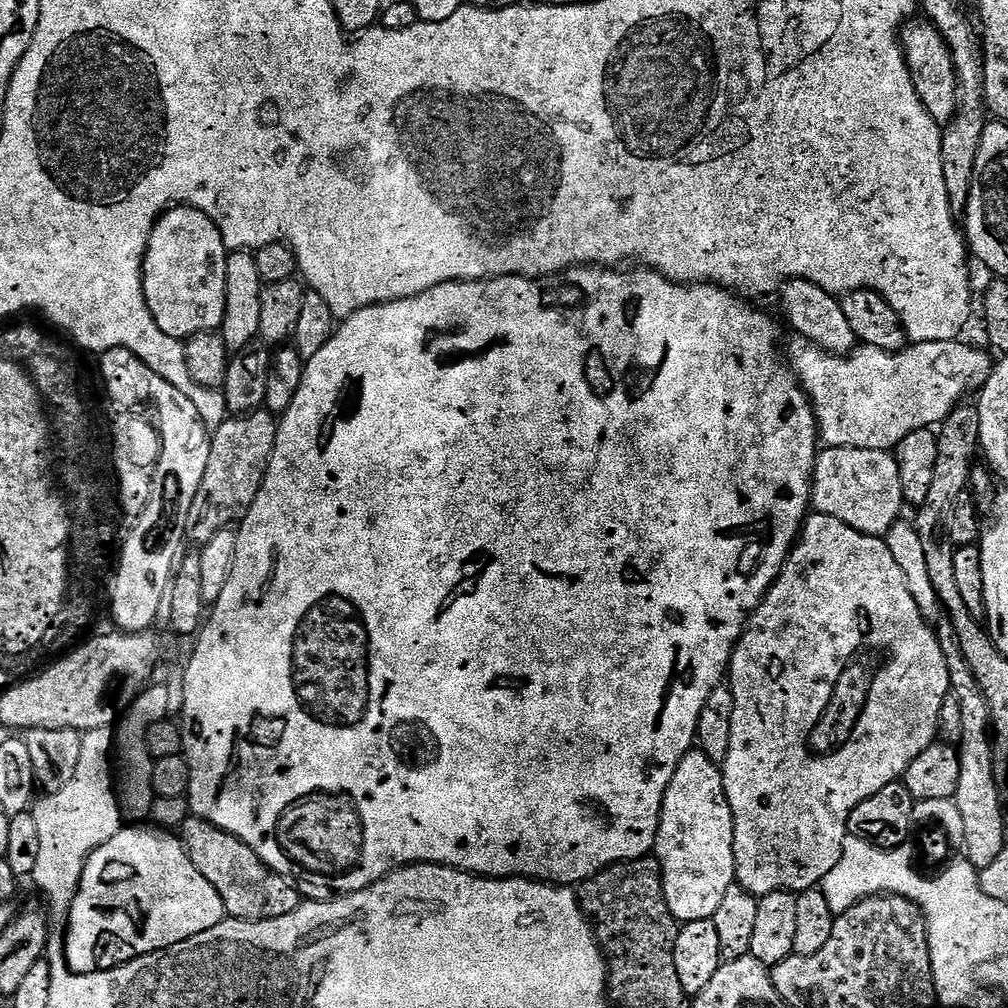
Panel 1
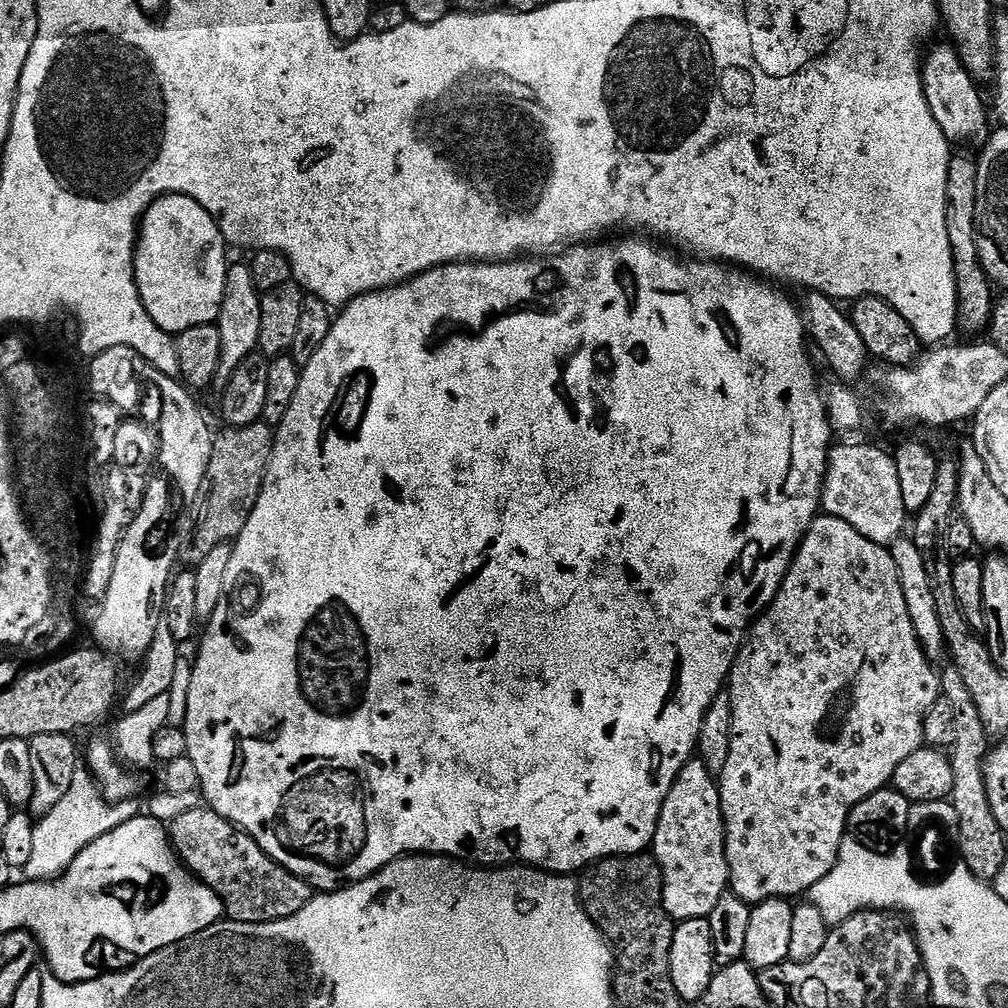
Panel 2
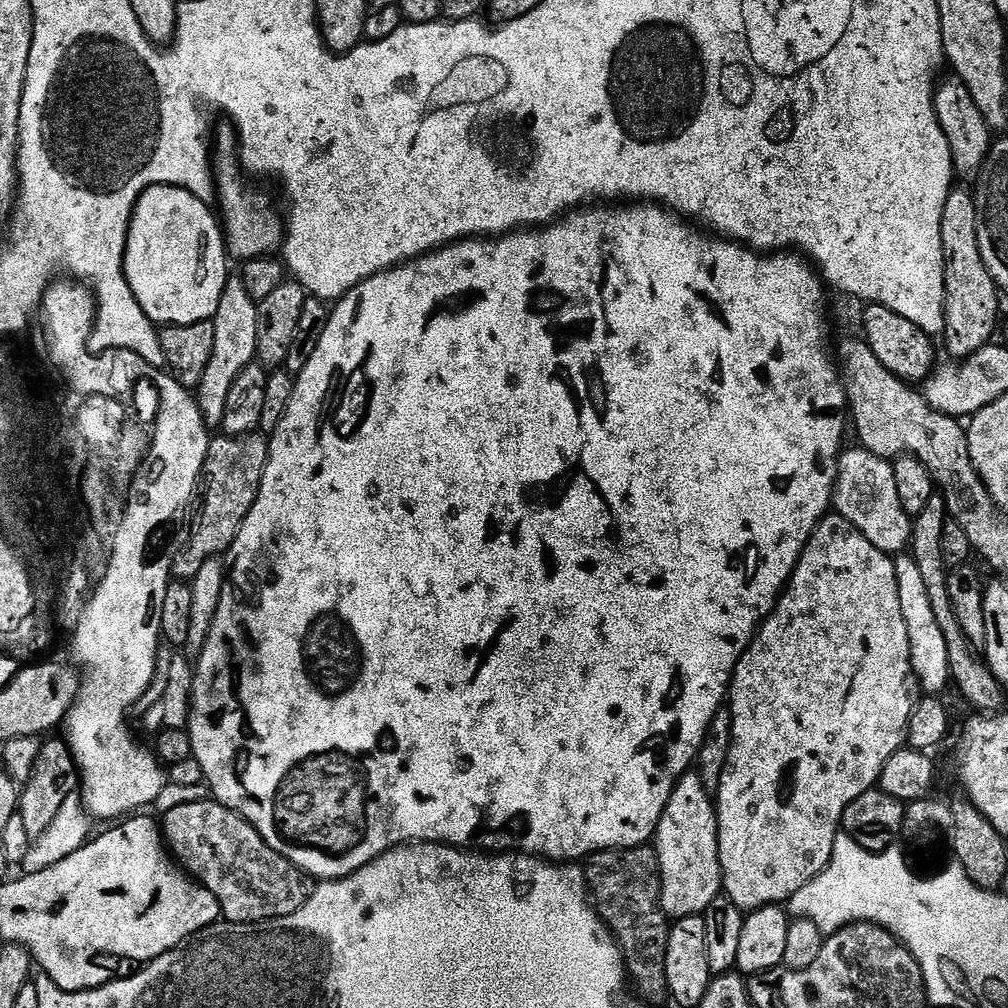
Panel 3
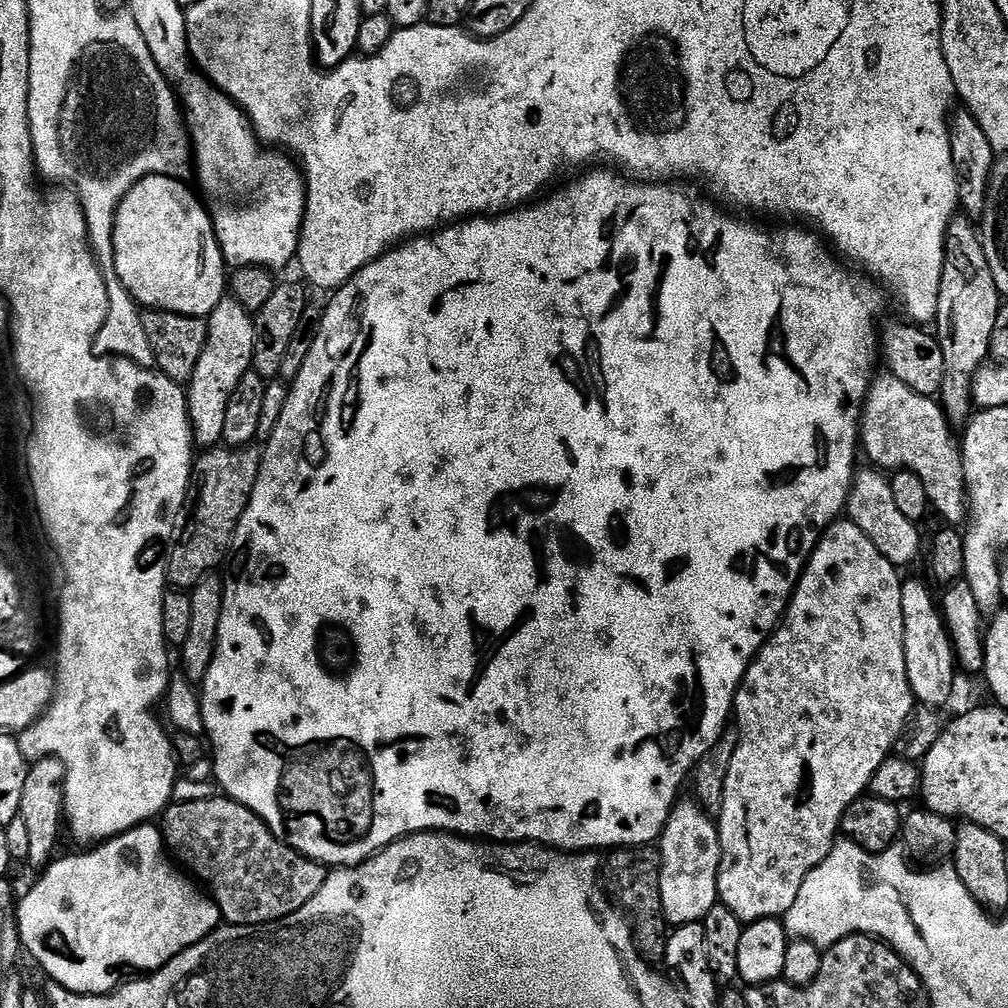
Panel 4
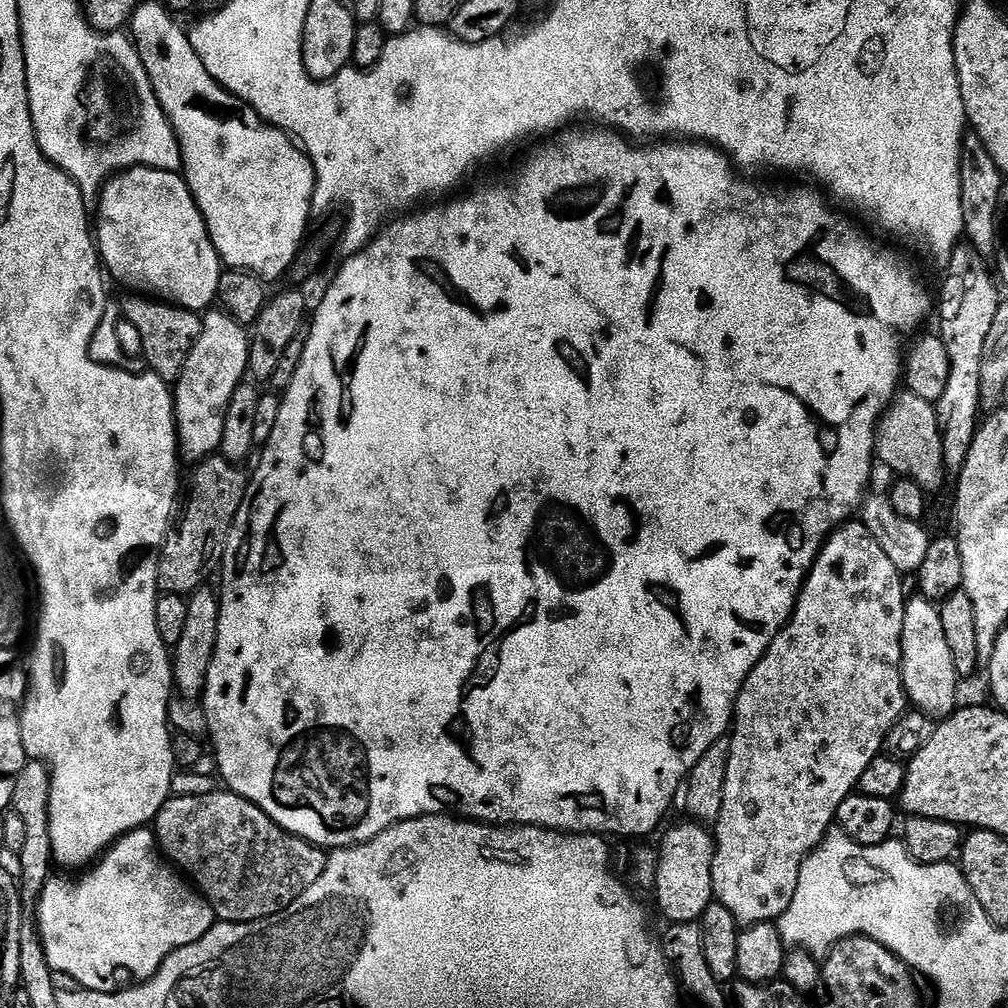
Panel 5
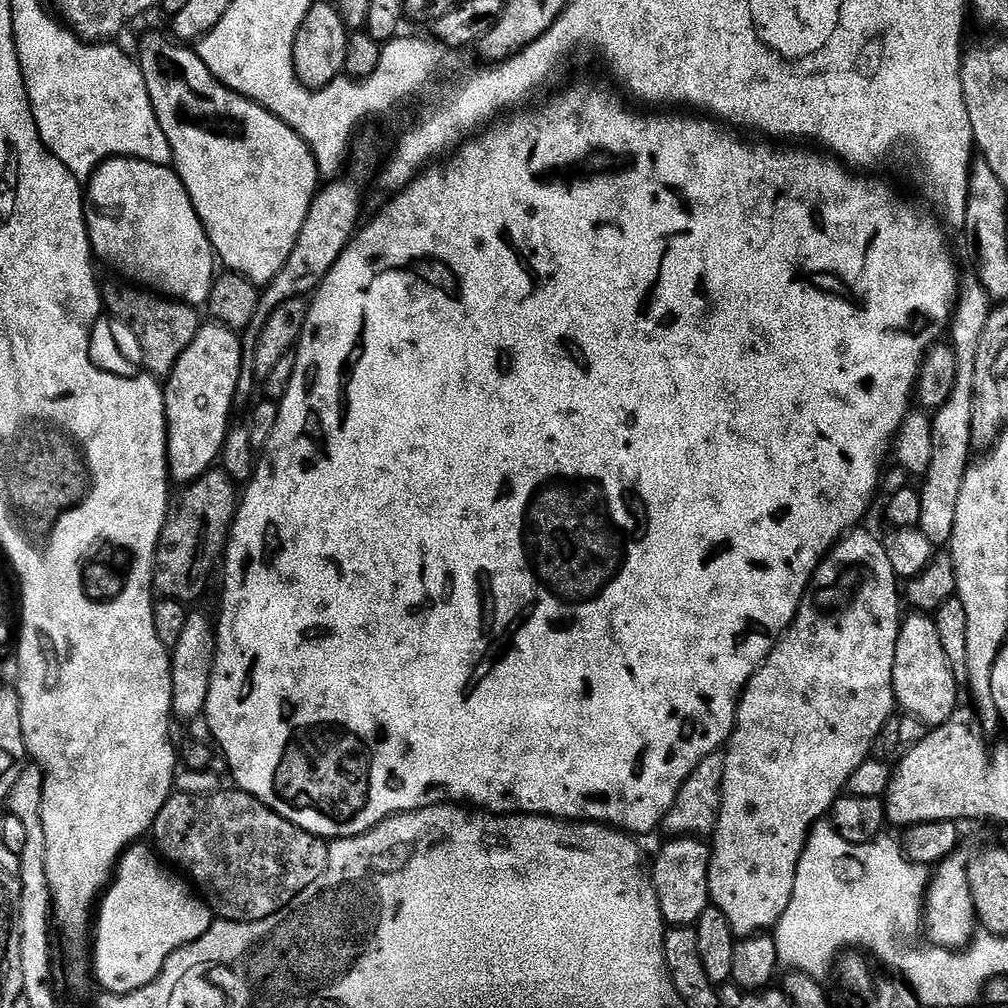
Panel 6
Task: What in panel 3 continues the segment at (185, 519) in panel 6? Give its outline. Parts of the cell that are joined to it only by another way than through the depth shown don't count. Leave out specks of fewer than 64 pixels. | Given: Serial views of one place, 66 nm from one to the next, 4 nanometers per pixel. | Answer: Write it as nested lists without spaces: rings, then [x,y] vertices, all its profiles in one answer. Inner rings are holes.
[[[259,431],[247,432],[244,436],[216,435],[208,442],[203,470],[206,483],[202,488],[204,501],[200,504],[200,517],[197,518],[196,525],[195,520],[191,525],[193,528],[188,536],[188,545],[185,548],[177,547],[174,551],[171,575],[180,582],[191,582],[205,562],[215,556],[223,557],[231,549],[234,538],[238,538],[238,530],[242,530],[242,522],[246,522],[246,514],[250,514],[258,498],[262,474],[266,470],[267,435]]]

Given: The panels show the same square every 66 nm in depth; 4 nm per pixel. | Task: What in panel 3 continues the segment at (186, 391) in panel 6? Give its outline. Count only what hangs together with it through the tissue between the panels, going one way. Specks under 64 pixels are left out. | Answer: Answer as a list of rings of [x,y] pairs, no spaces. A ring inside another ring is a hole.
[[[229,275],[226,286],[222,290],[222,302],[218,302],[218,310],[212,320],[214,354],[210,354],[210,362],[206,362],[206,374],[202,374],[202,382],[194,390],[196,404],[200,407],[204,423],[209,429],[220,428],[222,414],[226,414],[226,397],[230,394],[230,386],[234,386],[234,378],[238,378],[238,374],[256,360],[257,303],[257,300],[250,298],[246,290],[246,282],[242,282],[240,275]]]

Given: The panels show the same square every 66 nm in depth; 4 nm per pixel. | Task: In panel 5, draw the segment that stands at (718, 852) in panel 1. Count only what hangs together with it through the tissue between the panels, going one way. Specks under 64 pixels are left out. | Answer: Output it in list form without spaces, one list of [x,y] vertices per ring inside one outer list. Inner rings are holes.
[[[699,822],[676,824],[658,844],[656,861],[656,904],[665,921],[674,924],[690,924],[699,921],[708,904],[713,903],[712,863],[716,853],[713,833]]]

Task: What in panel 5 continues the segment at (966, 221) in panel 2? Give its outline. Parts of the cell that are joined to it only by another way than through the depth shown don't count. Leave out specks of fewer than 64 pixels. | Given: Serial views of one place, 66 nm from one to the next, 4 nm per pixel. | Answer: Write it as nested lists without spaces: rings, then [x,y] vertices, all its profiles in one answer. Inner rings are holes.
[[[961,242],[956,249],[948,255],[946,261],[944,285],[940,288],[940,300],[938,296],[938,312],[940,308],[940,329],[938,335],[946,346],[946,354],[950,354],[950,379],[946,381],[946,391],[936,403],[936,413],[940,422],[942,434],[942,454],[944,455],[944,467],[949,473],[959,474],[966,462],[966,454],[970,454],[970,446],[976,437],[976,430],[982,423],[980,408],[982,409],[982,353],[986,350],[986,337],[994,326],[994,317],[1002,303],[1001,289],[998,287],[997,277],[990,267],[989,261],[972,244]]]

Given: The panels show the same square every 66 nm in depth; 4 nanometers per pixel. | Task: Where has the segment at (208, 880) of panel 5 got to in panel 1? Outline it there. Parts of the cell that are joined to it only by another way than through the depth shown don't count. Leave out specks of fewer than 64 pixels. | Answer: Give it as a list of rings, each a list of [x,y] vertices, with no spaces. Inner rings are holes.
[[[189,818],[179,829],[180,843],[184,845],[190,862],[198,869],[198,874],[218,890],[224,903],[225,913],[234,920],[269,920],[290,914],[302,902],[300,891],[291,880],[282,878],[270,870],[234,834],[206,822]]]

